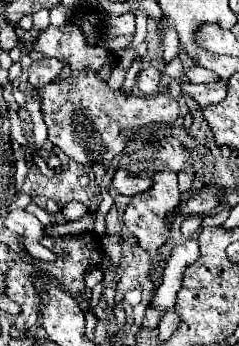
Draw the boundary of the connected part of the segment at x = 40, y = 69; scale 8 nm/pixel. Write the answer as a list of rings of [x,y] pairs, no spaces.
[[[38,59],[28,69],[28,81],[32,87],[44,87],[46,83],[56,79],[60,69],[62,63],[58,59]]]

